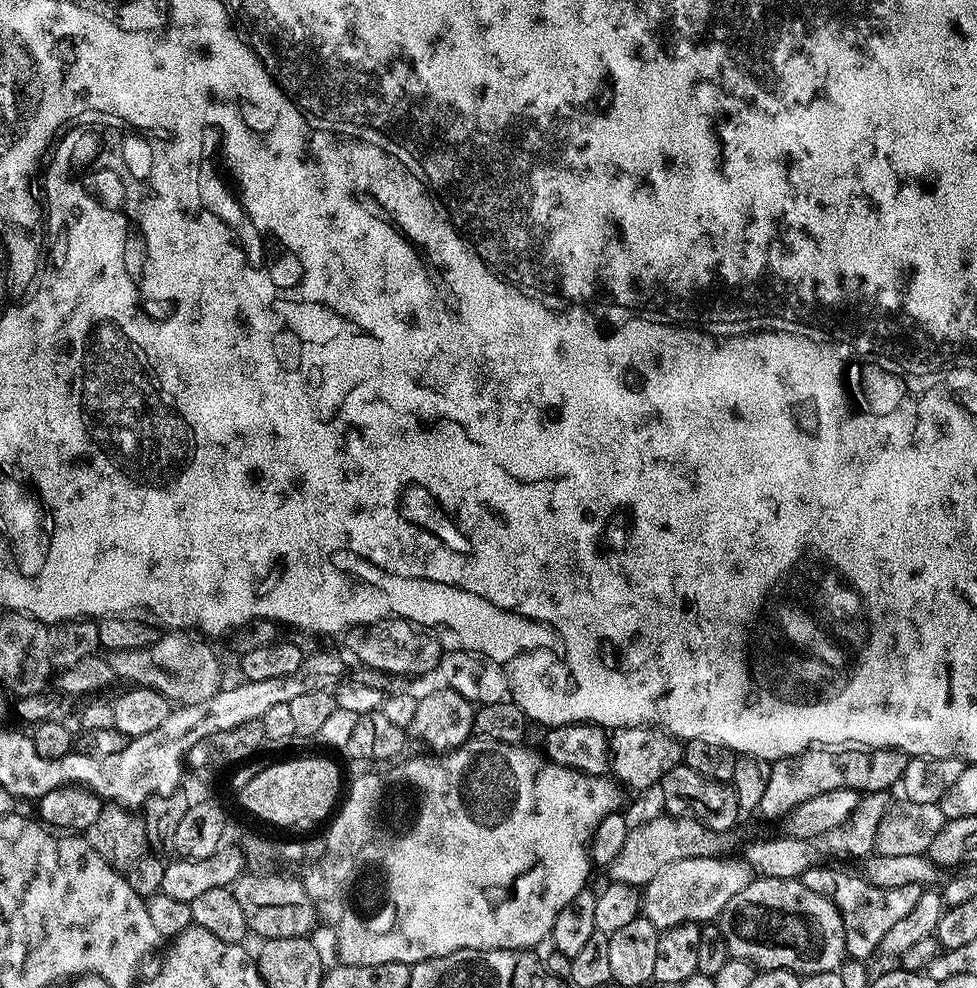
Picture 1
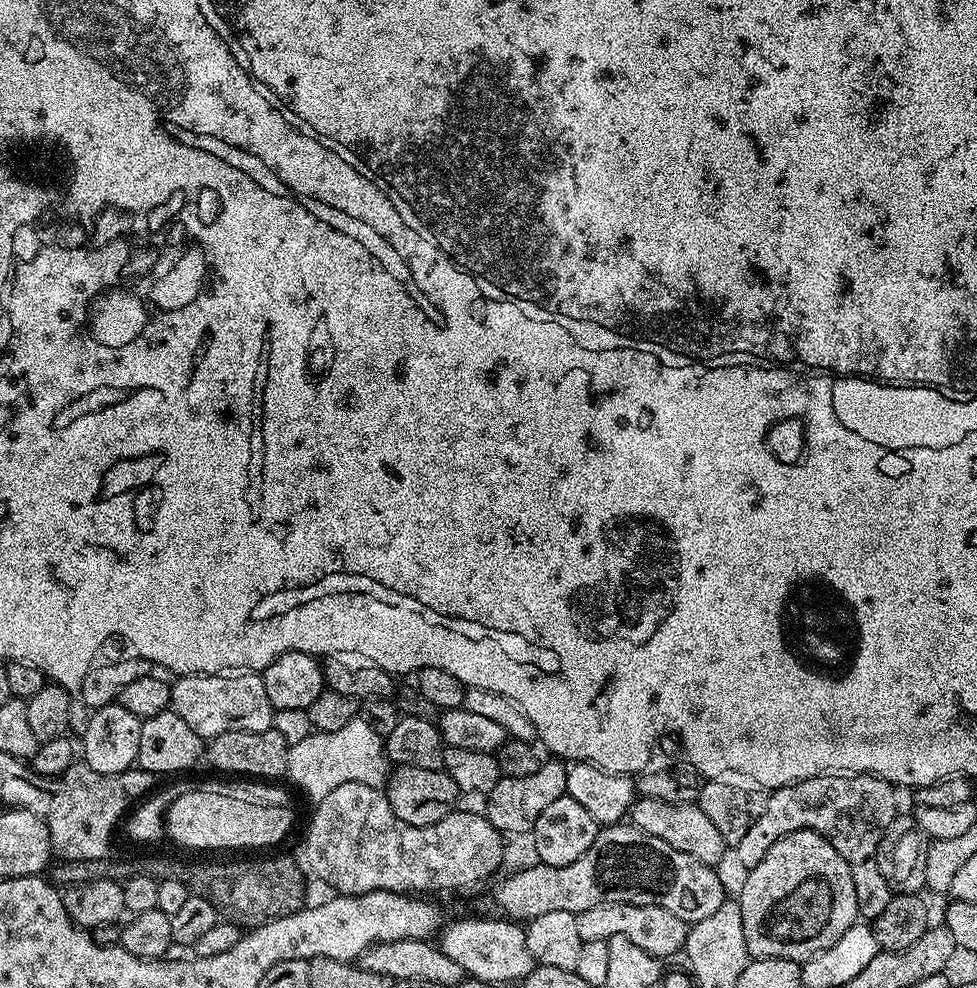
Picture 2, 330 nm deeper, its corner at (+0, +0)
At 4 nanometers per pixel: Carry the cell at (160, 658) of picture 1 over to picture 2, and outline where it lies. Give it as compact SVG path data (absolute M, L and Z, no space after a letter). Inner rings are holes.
M252 670L239 674L201 674L182 676L172 684L171 711L178 713L190 725L194 734L211 738L230 730L261 732L272 727L274 709L266 698L263 675Z

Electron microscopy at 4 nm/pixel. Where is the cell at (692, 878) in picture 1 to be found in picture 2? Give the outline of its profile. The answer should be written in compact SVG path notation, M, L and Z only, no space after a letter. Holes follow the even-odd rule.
M655 902L594 906L590 910L579 912L576 921L578 922L578 938L582 938L584 942L608 941L610 938L614 938L614 934L622 934L626 938L630 938L630 942L634 942L634 946L642 946L642 950L646 950L646 954L657 958L672 956L675 952L679 953L684 947L689 930L685 917L661 908Z

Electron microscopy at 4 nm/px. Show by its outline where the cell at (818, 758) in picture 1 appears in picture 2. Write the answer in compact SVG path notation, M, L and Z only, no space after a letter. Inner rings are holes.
M825 774L798 780L768 792L768 801L758 814L754 826L746 830L742 842L734 845L736 860L744 870L758 866L766 858L766 850L791 832L810 830L825 836L846 858L850 874L854 878L854 890L858 894L860 916L871 922L886 910L893 898L893 890L882 878L876 861L876 851L882 842L882 834L898 819L896 812L897 789L877 776L867 774Z

